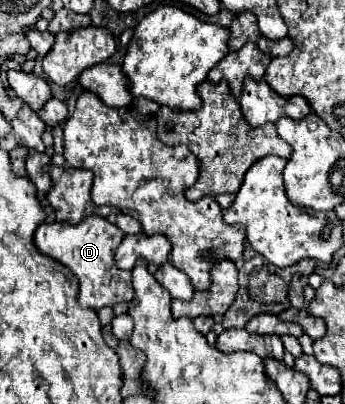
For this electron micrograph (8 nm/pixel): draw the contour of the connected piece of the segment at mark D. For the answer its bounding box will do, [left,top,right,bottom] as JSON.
[35,216,133,310]

